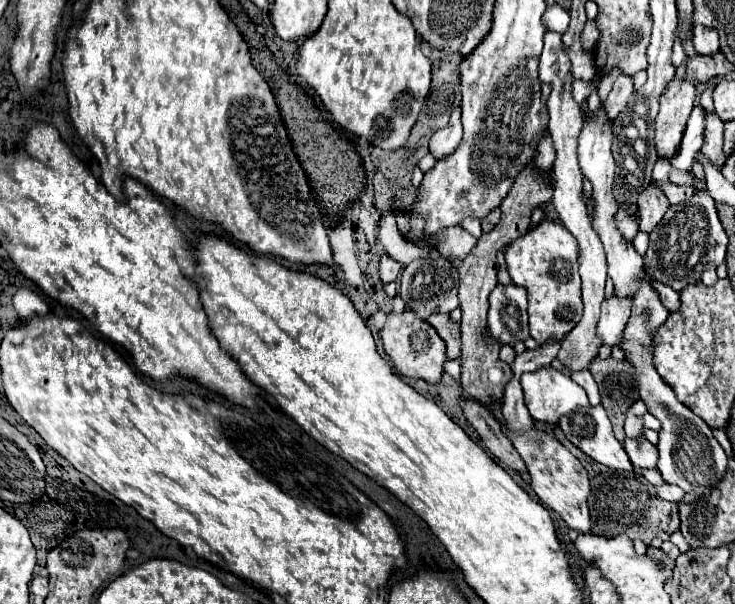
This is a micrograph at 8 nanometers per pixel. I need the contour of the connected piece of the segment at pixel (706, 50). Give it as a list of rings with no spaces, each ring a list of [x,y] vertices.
[[[695,25],[693,27],[693,45],[699,55],[713,55],[719,51],[719,35],[715,29]]]

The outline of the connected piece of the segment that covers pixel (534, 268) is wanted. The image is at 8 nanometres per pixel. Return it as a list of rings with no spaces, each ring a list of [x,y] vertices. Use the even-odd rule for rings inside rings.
[[[543,219],[539,225],[531,227],[525,235],[513,241],[513,245],[507,245],[503,253],[513,283],[525,287],[529,293],[531,337],[541,345],[547,339],[563,339],[577,325],[583,313],[575,237],[563,225]],[[551,241],[553,241],[553,253],[551,253]]]

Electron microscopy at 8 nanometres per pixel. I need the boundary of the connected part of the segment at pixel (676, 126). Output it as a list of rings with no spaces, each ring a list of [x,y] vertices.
[[[677,75],[667,85],[659,103],[661,109],[655,119],[655,151],[659,157],[667,159],[673,157],[673,153],[677,153],[677,145],[681,145],[681,137],[695,103],[695,85]]]

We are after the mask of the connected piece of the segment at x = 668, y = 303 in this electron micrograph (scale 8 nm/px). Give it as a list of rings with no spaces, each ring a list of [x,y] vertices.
[[[653,283],[653,287],[657,289],[661,303],[669,309],[669,311],[677,311],[681,307],[681,295],[675,289],[669,289],[669,285],[661,285],[661,283]]]

